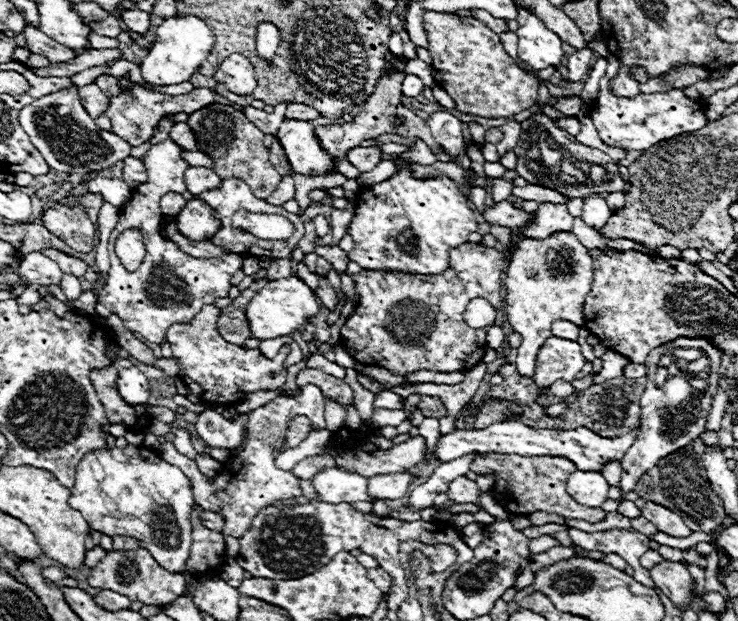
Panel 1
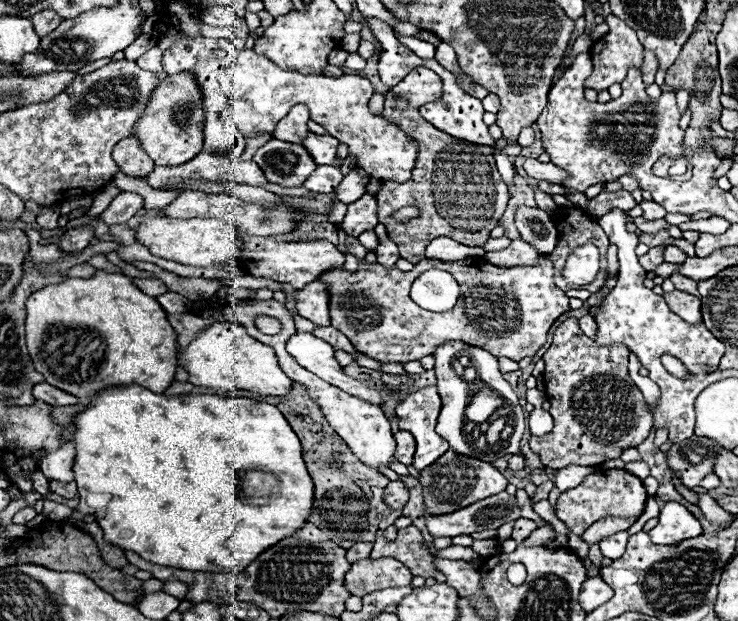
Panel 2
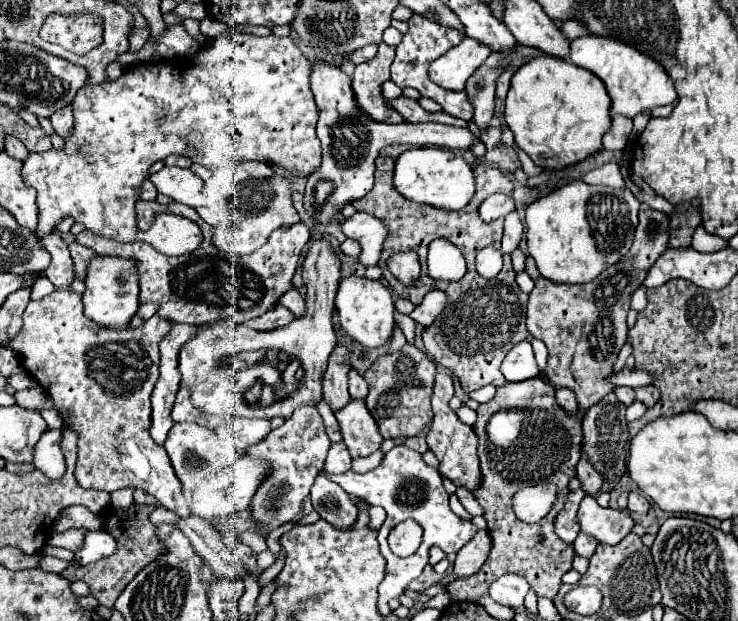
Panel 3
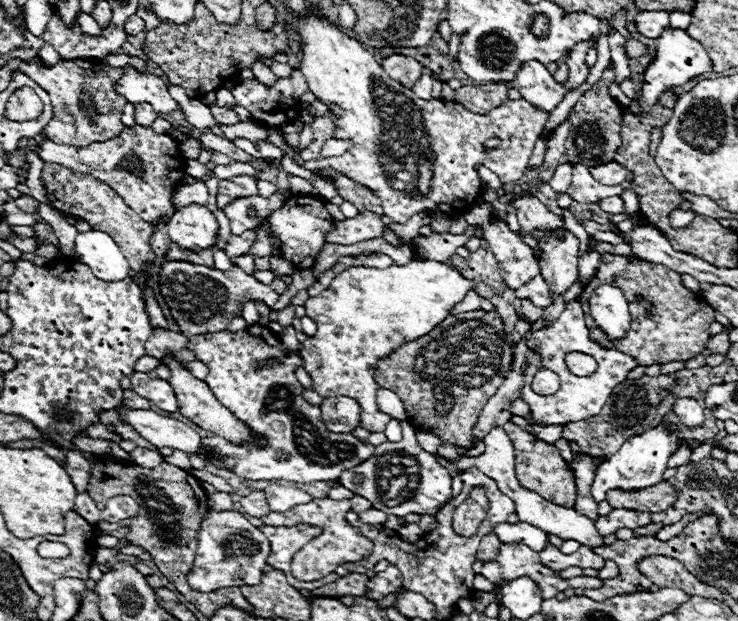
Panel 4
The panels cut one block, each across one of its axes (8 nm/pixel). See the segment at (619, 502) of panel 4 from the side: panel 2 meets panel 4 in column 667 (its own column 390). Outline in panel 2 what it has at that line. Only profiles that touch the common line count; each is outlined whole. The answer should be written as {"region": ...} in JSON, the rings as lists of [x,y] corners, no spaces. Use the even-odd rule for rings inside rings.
{"region":[[[390,482],[384,490],[384,502],[392,510],[402,510],[408,502],[408,496],[410,496],[410,492],[404,482]]]}

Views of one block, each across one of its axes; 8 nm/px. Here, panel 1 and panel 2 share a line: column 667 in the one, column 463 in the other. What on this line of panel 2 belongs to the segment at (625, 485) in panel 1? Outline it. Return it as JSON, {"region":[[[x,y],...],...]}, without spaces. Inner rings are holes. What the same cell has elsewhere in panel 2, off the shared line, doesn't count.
{"region":[[[446,342],[442,346],[438,346],[438,350],[434,352],[436,356],[436,366],[434,366],[434,372],[436,372],[436,378],[438,378],[438,392],[440,392],[440,398],[442,398],[442,412],[438,416],[438,424],[436,424],[436,432],[448,440],[450,448],[456,452],[456,454],[462,454],[462,456],[470,456],[470,458],[478,458],[478,460],[486,460],[486,462],[494,462],[496,458],[502,458],[506,454],[518,454],[520,450],[520,438],[522,438],[522,430],[520,428],[514,428],[510,436],[506,438],[500,438],[496,444],[486,444],[486,422],[484,424],[476,424],[476,422],[470,422],[464,414],[466,406],[470,404],[470,388],[468,384],[452,370],[452,362],[456,360],[456,356],[466,348],[466,344],[462,342]]]}

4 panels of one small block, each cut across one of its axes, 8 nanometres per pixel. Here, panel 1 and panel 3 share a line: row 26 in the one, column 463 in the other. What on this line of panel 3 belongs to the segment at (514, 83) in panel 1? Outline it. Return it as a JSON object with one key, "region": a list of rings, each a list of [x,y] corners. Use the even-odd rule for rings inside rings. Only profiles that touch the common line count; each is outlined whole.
{"region":[[[436,374],[434,376],[434,394],[432,394],[432,412],[434,412],[434,420],[430,424],[430,430],[426,434],[426,444],[428,448],[436,454],[436,458],[440,460],[440,474],[444,478],[448,478],[450,482],[454,482],[456,486],[462,486],[470,492],[474,492],[474,488],[478,488],[478,484],[482,482],[482,472],[478,468],[480,460],[476,454],[476,434],[470,426],[462,424],[456,416],[454,410],[450,410],[448,400],[454,396],[454,386],[452,386],[452,378],[448,374]]]}

